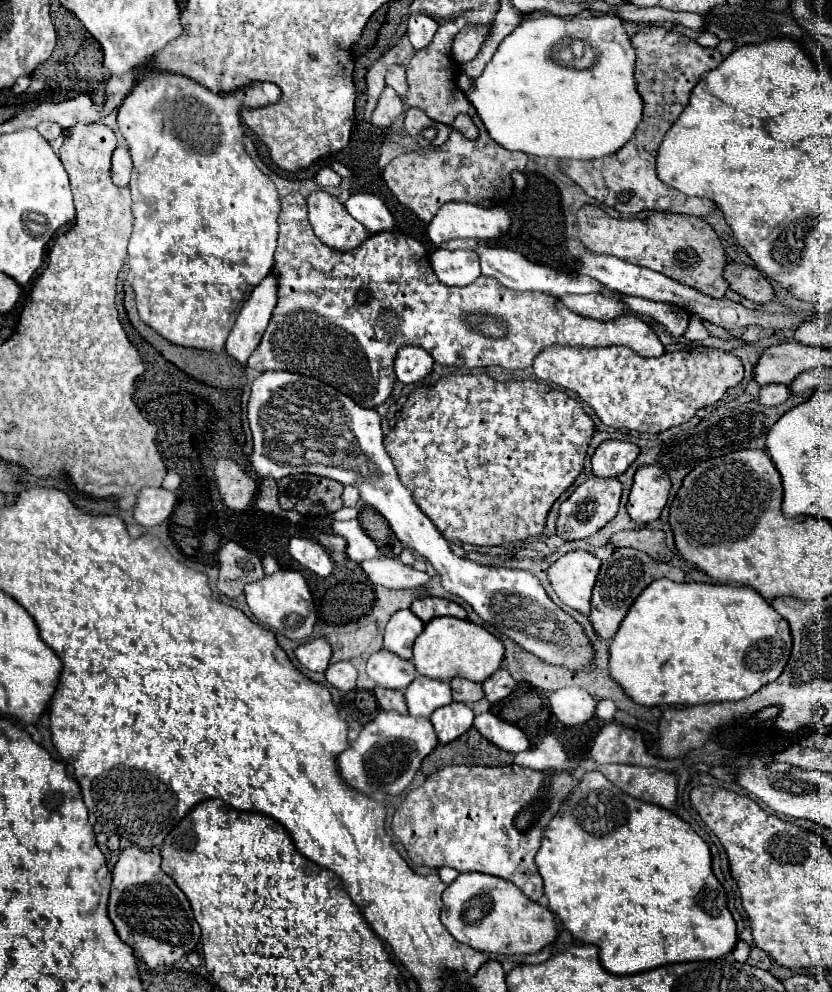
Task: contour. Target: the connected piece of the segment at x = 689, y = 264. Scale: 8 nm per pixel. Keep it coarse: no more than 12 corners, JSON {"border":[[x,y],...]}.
{"border":[[576,212],[596,254],[724,298],[724,248],[702,218]]}

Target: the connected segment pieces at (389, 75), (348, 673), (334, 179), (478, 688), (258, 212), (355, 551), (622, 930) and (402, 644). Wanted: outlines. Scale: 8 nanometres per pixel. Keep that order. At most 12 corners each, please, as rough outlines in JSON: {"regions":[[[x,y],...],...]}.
{"regions":[[[394,64],[386,72],[386,84],[404,96],[408,90],[404,66]],[[350,662],[330,664],[326,680],[354,690],[358,672]],[[322,168],[314,182],[318,186],[338,186],[342,182],[334,170]],[[464,678],[450,682],[456,702],[478,702],[484,698],[480,682]],[[148,72],[134,162],[138,314],[222,352],[274,266],[280,198],[238,112],[276,102]],[[358,520],[332,522],[354,562],[378,556],[374,540]],[[596,770],[536,854],[612,974],[716,960],[708,844]],[[396,612],[384,630],[384,648],[410,660],[424,622]]]}

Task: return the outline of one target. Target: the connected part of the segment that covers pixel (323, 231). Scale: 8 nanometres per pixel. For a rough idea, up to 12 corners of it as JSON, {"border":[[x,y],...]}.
{"border":[[308,196],[314,234],[332,250],[350,252],[370,236],[338,198]]}

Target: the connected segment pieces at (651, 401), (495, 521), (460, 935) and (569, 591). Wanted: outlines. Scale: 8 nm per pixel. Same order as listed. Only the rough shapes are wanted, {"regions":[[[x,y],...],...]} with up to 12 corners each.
{"regions":[[[548,346],[534,374],[658,434],[742,380],[738,356]],[[442,376],[384,436],[446,540],[534,538],[594,422],[550,384]],[[496,876],[442,894],[442,924],[486,954],[536,954],[554,914]],[[568,552],[548,568],[562,604],[588,614],[600,560]]]}

